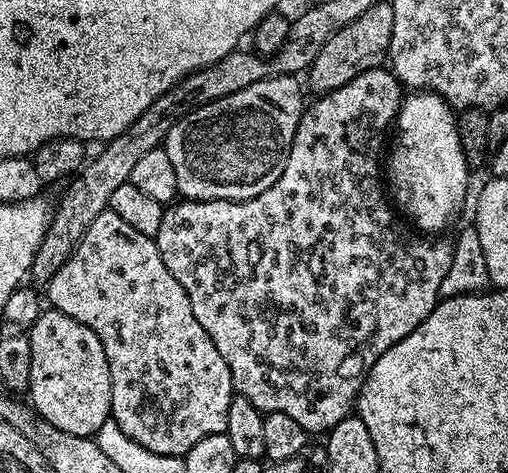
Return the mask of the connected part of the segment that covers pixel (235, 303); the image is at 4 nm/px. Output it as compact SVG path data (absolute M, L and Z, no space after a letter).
M384 66L366 70L366 74L358 74L358 78L346 82L346 86L338 86L338 90L317 95L315 99L300 115L286 170L282 170L282 178L278 178L278 182L274 182L270 190L262 190L262 194L252 200L181 199L165 207L162 226L158 226L158 234L154 239L166 270L170 270L170 274L178 278L182 290L186 290L190 306L194 310L194 318L198 318L202 330L210 334L210 342L218 346L218 354L226 358L226 366L230 366L233 389L239 395L250 398L250 402L254 402L260 412L290 414L290 418L294 418L294 422L298 422L298 426L302 426L310 434L324 434L353 411L356 398L360 395L360 387L364 385L374 362L378 362L378 358L382 358L382 354L386 354L390 346L409 336L436 308L441 299L442 280L450 270L453 245L440 240L444 238L429 238L413 230L401 219L386 195L386 188L382 183L380 147L384 144L384 131L393 127L396 114L400 110L402 85L395 72Z

